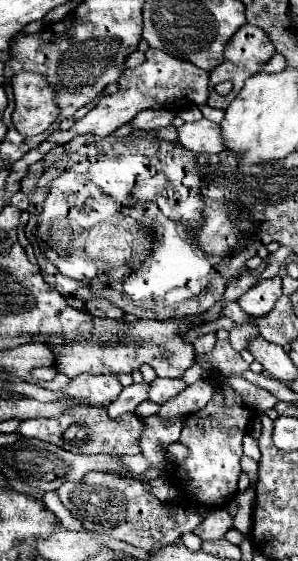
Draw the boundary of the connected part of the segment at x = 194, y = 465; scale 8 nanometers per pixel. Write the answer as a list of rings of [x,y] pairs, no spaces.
[[[217,341],[213,351],[197,357],[197,361],[209,361],[213,365],[215,373],[211,381],[215,385],[215,395],[209,401],[209,405],[205,405],[205,409],[201,409],[195,415],[187,415],[183,419],[185,427],[181,431],[179,441],[187,445],[191,451],[191,455],[185,459],[183,465],[191,483],[183,487],[183,491],[205,507],[223,507],[237,493],[237,479],[241,473],[239,459],[243,455],[241,439],[249,433],[249,423],[253,415],[251,409],[243,403],[241,395],[229,387],[227,377],[241,375],[243,371],[249,369],[249,363],[245,363],[241,355],[233,351],[229,341]]]

